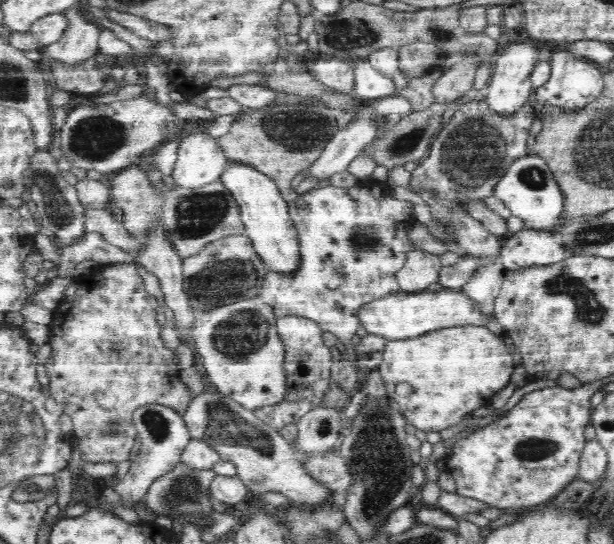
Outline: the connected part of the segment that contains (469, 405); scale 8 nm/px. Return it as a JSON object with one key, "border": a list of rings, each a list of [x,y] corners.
{"border":[[[479,325],[451,326],[411,339],[388,341],[378,370],[383,378],[387,397],[398,405],[406,420],[417,429],[438,432],[460,423],[471,411],[491,405],[489,399],[511,379],[509,375],[515,368],[511,357],[502,335],[493,335],[492,331]]]}

